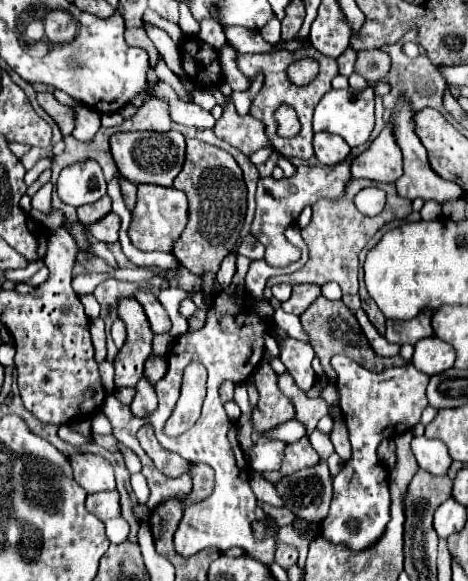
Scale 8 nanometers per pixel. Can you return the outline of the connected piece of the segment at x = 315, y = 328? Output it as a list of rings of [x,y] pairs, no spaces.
[[[323,295],[317,297],[309,309],[299,317],[301,319],[301,325],[303,325],[303,331],[309,335],[309,341],[317,353],[317,357],[321,359],[321,365],[323,369],[327,371],[327,375],[331,377],[331,365],[329,365],[329,359],[333,355],[345,355],[349,359],[353,359],[355,363],[363,365],[365,369],[369,371],[377,371],[381,373],[383,369],[387,367],[403,367],[407,361],[401,359],[401,355],[395,355],[395,357],[379,357],[379,355],[373,355],[373,349],[369,345],[369,341],[365,339],[353,311],[349,311],[345,307],[343,301],[331,301],[331,299],[325,299]]]

